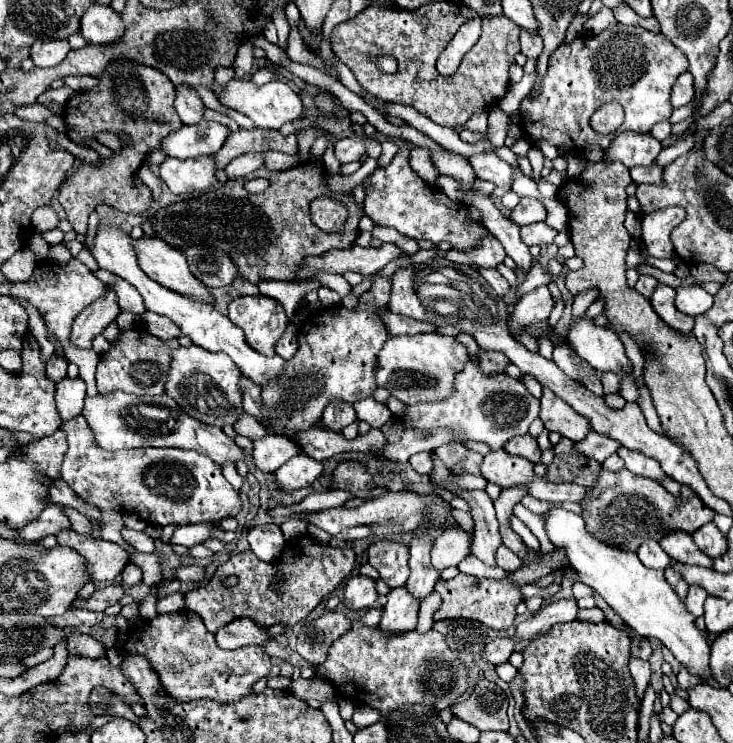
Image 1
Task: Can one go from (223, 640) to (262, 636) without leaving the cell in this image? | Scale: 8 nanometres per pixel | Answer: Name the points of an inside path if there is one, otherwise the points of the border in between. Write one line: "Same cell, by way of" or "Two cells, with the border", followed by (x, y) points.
Same cell, by way of (243, 640)

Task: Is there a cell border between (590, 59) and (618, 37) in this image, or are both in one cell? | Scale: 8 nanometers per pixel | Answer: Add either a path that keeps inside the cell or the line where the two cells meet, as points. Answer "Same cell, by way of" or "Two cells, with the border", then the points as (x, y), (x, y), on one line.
Same cell, by way of (607, 52)

